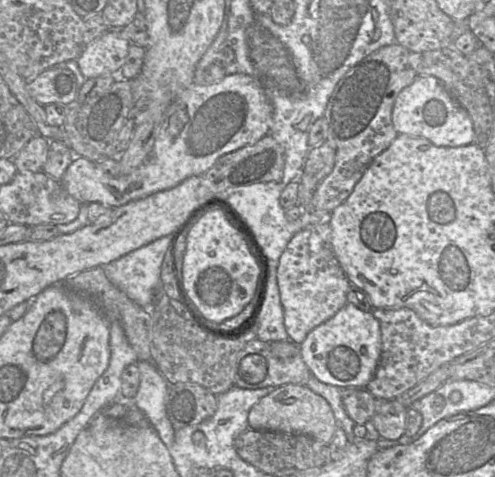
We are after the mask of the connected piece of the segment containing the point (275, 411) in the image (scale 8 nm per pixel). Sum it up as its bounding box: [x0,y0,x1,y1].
[248,384,337,444]

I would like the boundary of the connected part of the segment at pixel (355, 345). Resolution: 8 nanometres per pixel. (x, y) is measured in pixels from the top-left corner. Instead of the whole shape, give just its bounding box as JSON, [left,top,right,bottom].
[299,303,381,388]

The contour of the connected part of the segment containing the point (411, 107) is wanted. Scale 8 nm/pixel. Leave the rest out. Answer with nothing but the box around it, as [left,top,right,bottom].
[392,75,475,147]

